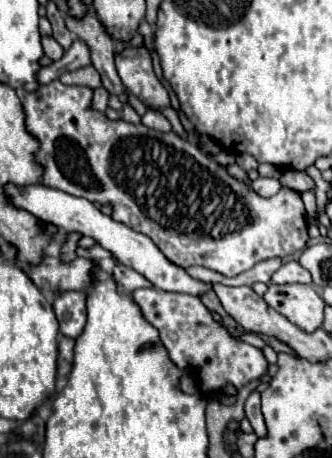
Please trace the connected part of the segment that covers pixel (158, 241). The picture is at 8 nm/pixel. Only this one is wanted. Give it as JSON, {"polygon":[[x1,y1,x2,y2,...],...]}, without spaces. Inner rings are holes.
{"polygon":[[52,80,52,84,24,94,22,108,26,128,40,144,34,158,36,164,44,168,44,186,86,198,94,204,110,204,114,220,150,236,166,258,182,268,200,264,224,276,238,276,262,260,274,256,284,258,306,248,308,226,298,192,280,188,276,196,262,198,252,186,230,176,224,166,208,160,194,142,180,138,174,132,164,134,150,130,144,124,112,121,104,113,96,112,92,108,92,92,94,90,86,86,66,86,60,80]]}

